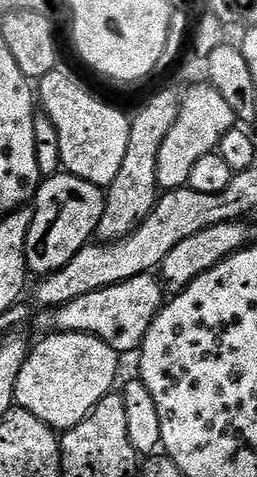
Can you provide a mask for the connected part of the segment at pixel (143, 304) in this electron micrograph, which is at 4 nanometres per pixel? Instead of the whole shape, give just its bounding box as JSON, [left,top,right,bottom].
[33,273,165,354]

